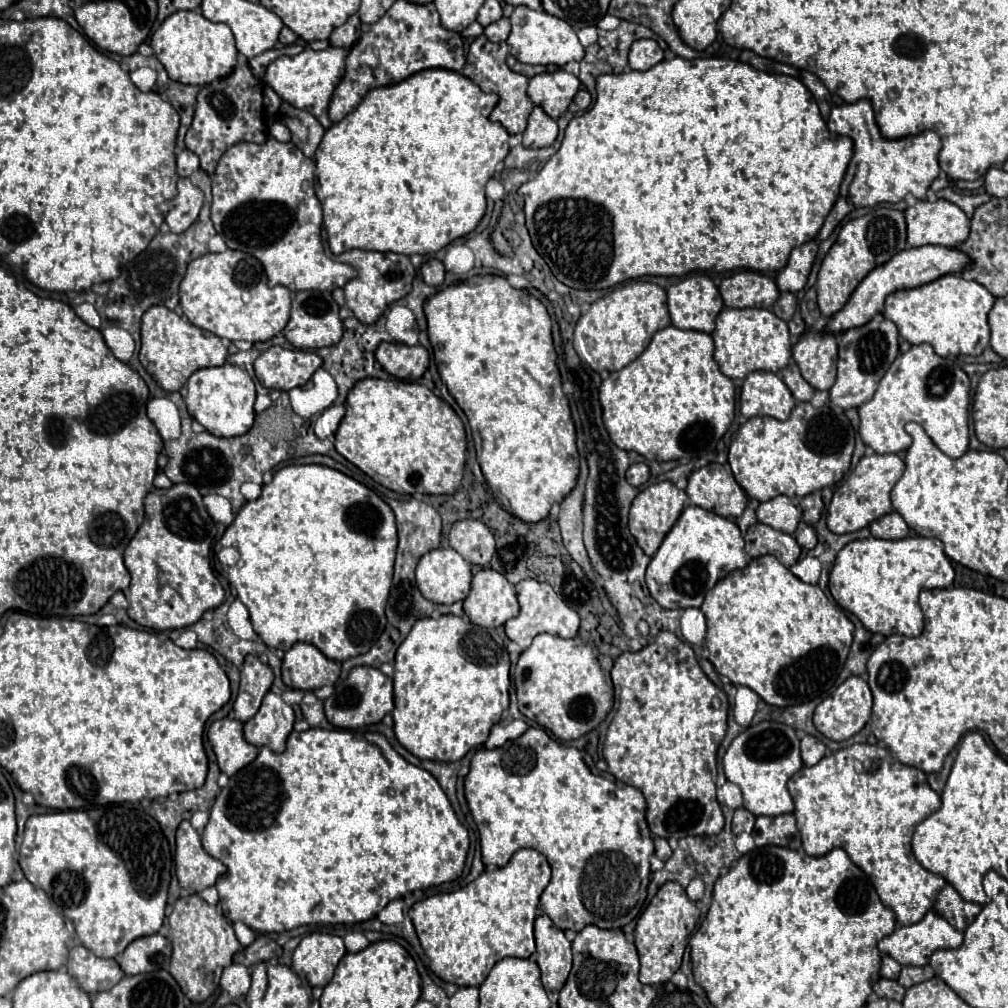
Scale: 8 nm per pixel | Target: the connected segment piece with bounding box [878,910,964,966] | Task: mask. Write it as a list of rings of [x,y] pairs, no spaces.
[[[930,910],[920,922],[910,924],[910,926],[898,926],[890,936],[882,938],[878,942],[878,950],[892,956],[902,966],[906,966],[906,964],[926,966],[932,952],[936,952],[938,948],[958,948],[962,944],[962,940],[964,940],[962,932],[958,932],[954,926],[950,926],[940,914]]]

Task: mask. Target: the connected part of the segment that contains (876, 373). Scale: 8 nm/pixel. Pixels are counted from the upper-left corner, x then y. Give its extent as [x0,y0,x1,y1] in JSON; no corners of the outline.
[830,318,898,410]

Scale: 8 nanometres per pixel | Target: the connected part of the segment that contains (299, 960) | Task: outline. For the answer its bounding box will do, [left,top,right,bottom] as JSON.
[292,932,346,986]

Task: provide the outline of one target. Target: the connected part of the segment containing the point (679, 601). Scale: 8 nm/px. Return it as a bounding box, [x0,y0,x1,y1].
[646,504,750,608]

